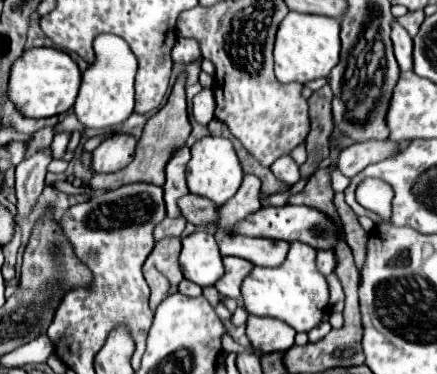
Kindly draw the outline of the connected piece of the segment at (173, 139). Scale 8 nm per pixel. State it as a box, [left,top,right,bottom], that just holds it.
[90,72,190,190]

